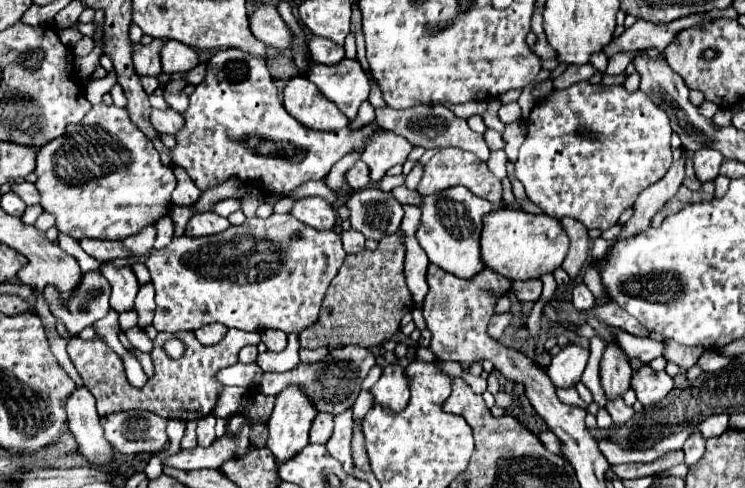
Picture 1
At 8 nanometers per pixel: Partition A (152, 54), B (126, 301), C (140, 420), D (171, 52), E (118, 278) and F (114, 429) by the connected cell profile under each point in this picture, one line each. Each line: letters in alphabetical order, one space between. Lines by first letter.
A
B E
C F
D

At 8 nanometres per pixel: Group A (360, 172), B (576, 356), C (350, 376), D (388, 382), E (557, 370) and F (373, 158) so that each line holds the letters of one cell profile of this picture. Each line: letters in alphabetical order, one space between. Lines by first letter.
A
B E
C
D
F

